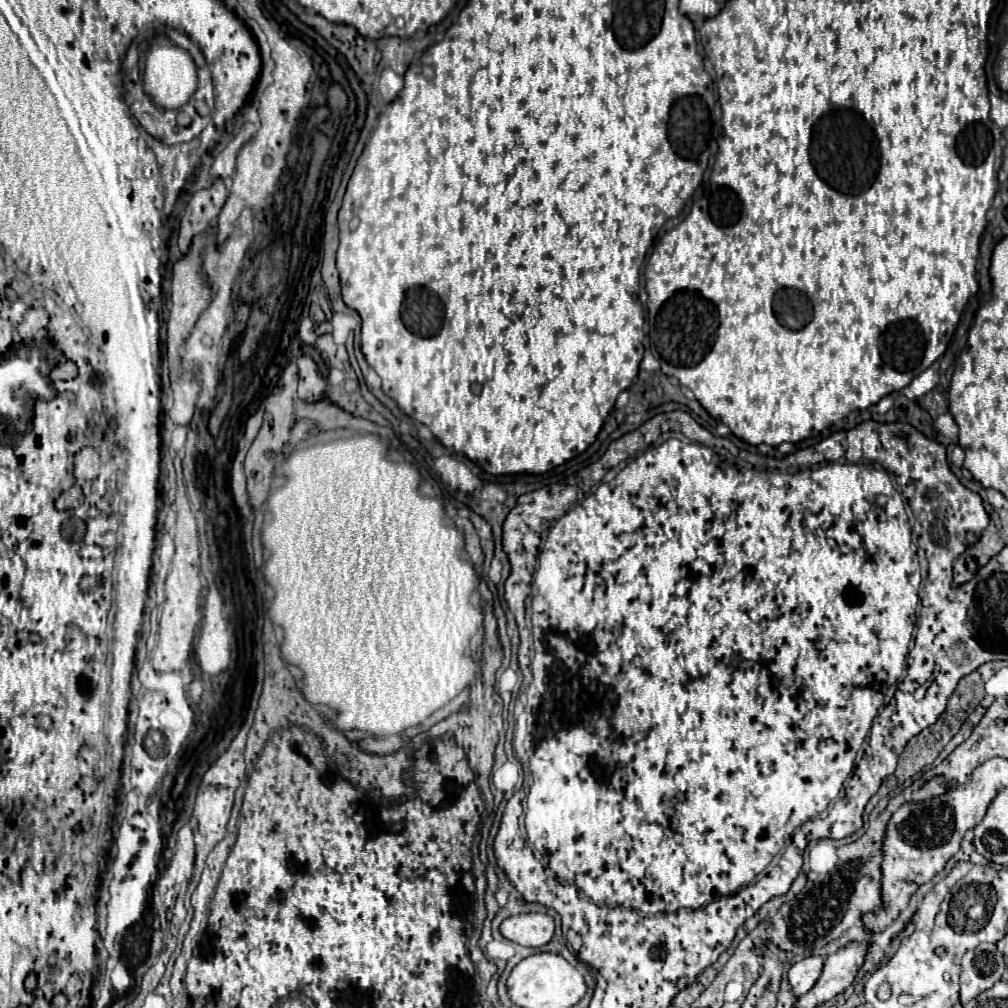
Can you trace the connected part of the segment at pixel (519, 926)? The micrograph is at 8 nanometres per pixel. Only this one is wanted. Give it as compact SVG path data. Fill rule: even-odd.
M522 913L504 919L500 931L518 945L544 947L554 937L554 919L546 913Z

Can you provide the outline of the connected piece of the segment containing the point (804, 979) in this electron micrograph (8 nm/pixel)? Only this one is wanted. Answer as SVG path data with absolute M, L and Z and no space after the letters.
M810 955L794 963L788 971L788 979L790 979L794 995L806 995L816 985L816 979L820 979L822 969L824 969L822 955Z

